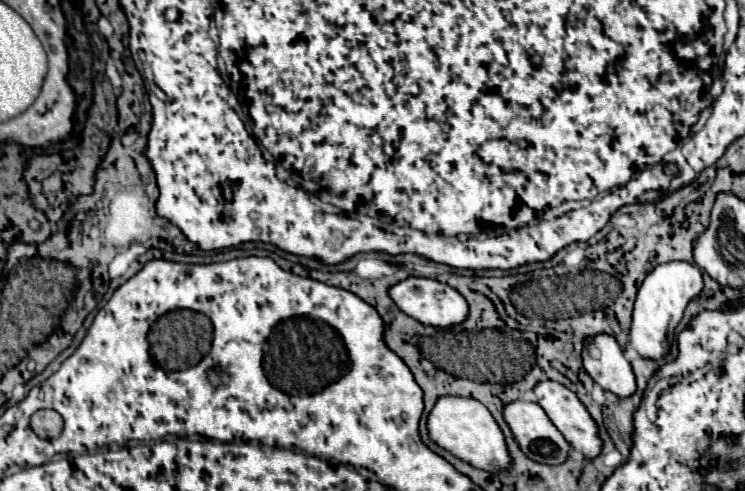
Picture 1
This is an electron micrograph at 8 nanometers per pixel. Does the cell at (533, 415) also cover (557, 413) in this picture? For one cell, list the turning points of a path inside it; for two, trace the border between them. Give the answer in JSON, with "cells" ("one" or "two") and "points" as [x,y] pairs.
{"cells":"two","points":[[537,404],[543,408],[551,424],[569,442],[573,452]]}

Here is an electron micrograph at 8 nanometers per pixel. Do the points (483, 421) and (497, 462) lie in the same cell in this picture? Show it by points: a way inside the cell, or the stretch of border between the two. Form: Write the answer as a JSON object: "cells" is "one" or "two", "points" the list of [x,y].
{"cells":"one","points":[[492,441]]}

